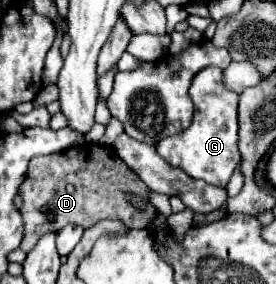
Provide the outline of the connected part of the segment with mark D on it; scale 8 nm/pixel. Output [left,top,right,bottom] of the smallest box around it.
[20,142,158,252]

